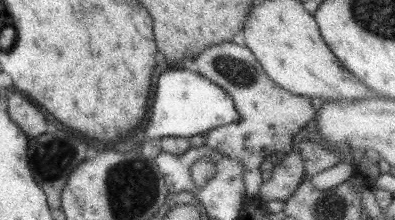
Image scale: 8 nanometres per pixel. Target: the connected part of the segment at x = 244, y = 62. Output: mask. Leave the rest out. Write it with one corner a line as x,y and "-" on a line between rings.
224,42
214,44
194,58
198,74
223,88
232,99
238,118
230,124
219,126
202,135
203,144
228,159
238,160
243,167
245,196
259,200
261,180
260,163
271,153
288,155
292,150
292,137
305,124
315,118
308,96
296,96
276,86
265,74
256,57
244,46

